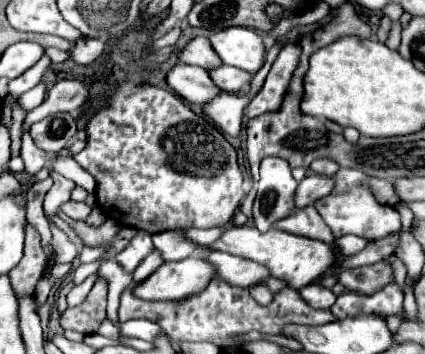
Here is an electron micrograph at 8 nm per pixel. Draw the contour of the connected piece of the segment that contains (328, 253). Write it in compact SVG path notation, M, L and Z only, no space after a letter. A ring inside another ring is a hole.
M231 226L223 232L223 236L211 244L213 250L221 250L221 252L229 252L241 258L249 258L261 266L269 266L271 276L287 282L289 288L299 290L311 282L315 282L319 276L323 276L327 270L333 268L333 264L337 262L337 252L331 244L325 244L321 240L313 240L313 238L305 238L305 236L295 236L289 232L281 232L271 228L269 232L259 232L253 226Z

